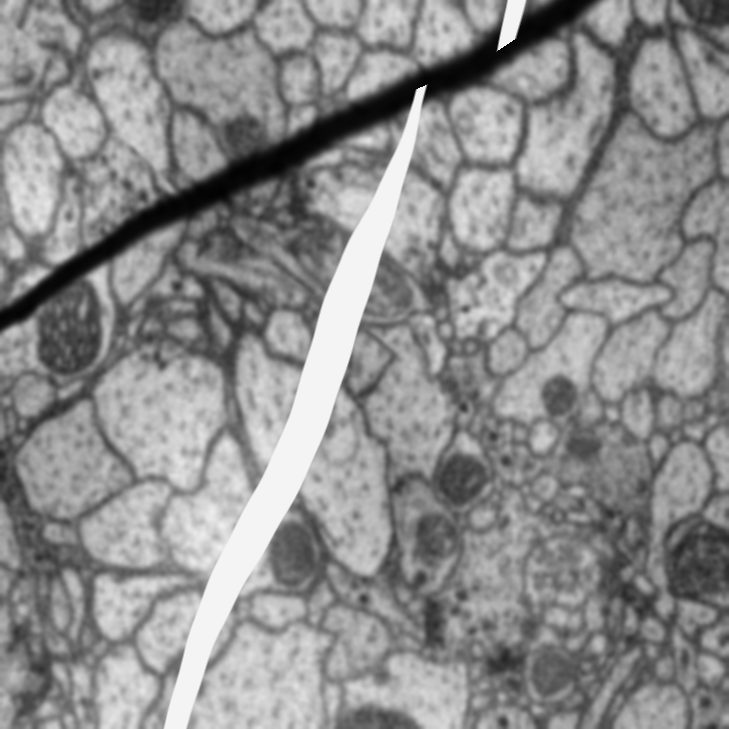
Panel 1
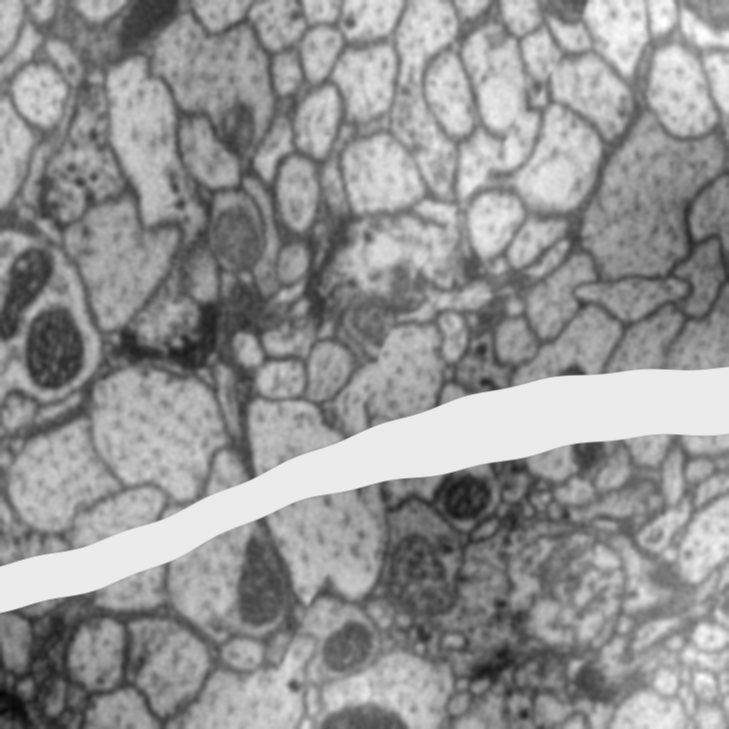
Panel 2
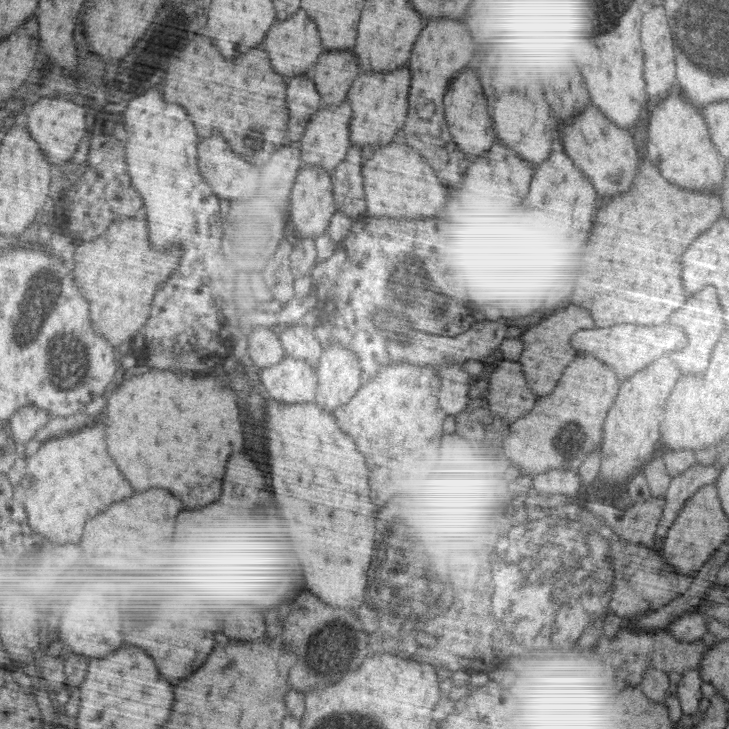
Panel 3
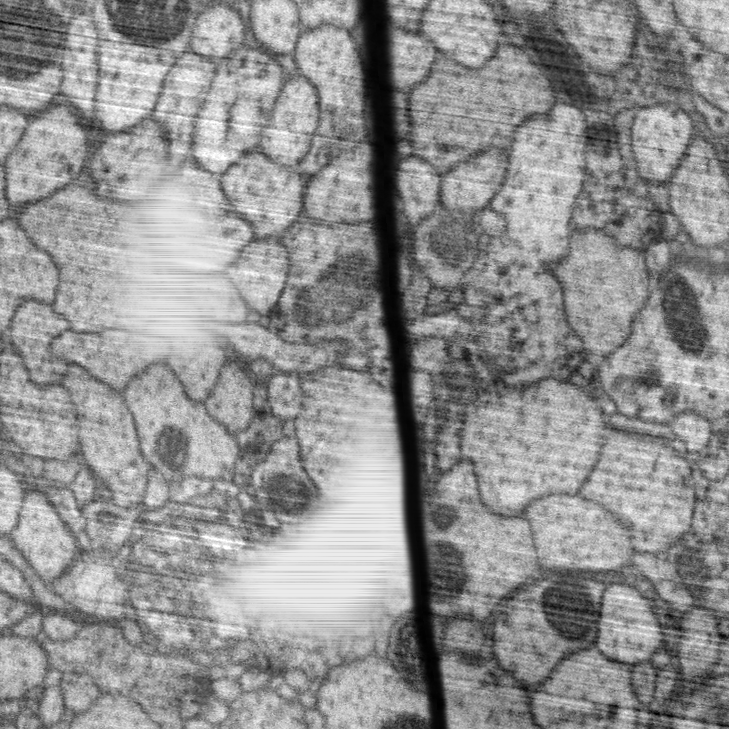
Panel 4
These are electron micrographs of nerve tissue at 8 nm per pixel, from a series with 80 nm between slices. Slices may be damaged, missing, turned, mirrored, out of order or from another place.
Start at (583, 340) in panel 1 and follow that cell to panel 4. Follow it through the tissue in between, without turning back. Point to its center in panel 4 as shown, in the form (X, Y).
(174, 434)

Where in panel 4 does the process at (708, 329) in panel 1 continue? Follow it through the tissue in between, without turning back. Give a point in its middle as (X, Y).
(40, 420)

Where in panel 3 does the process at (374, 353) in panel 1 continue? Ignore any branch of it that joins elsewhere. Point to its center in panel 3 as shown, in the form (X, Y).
(339, 377)

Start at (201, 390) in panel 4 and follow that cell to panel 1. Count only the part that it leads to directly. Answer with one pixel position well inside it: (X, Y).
(540, 315)

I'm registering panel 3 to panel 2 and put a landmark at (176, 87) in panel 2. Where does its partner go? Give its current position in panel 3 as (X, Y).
(194, 105)

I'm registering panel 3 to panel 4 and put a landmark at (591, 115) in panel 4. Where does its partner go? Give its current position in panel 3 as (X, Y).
(121, 114)

